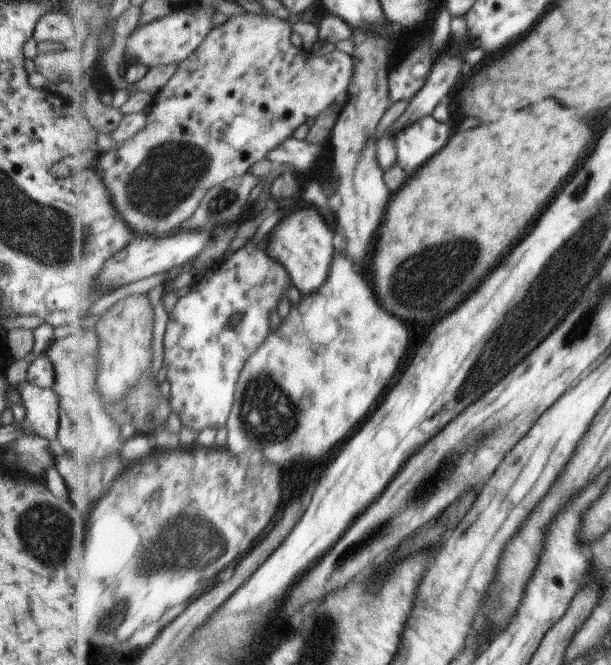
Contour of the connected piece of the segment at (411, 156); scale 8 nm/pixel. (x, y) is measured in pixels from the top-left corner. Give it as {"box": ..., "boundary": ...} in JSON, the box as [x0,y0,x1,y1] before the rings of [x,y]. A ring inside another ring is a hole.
{"box":[397,116,451,174],"boundary":[[[425,116],[403,128],[397,134],[397,148],[399,148],[399,164],[407,174],[419,170],[425,162],[429,162],[451,138],[451,126],[433,118]]]}

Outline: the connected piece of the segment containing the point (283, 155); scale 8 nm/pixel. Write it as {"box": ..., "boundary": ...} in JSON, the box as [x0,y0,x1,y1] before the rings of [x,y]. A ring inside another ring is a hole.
{"box":[268,137,321,172],"boundary":[[[291,137],[285,140],[277,150],[273,150],[268,156],[271,162],[279,164],[293,164],[299,172],[309,172],[321,158],[321,146],[313,146],[306,140]]]}

